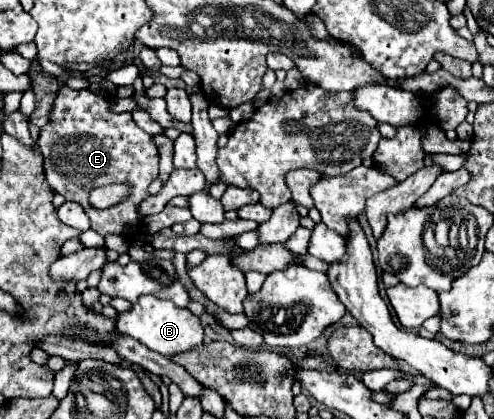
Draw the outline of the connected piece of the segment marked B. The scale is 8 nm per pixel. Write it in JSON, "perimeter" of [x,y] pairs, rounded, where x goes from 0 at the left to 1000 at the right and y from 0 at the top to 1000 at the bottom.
{"perimeter":[[[306,702],[285,706],[273,726],[265,726],[261,740],[241,745],[237,764],[233,764],[233,783],[245,797],[257,797],[257,802],[281,811],[289,826],[298,826],[302,835],[322,840],[330,850],[366,845],[411,816],[411,778],[399,754],[391,754],[379,735],[366,740],[366,735],[350,730],[350,721],[322,716]]]}

